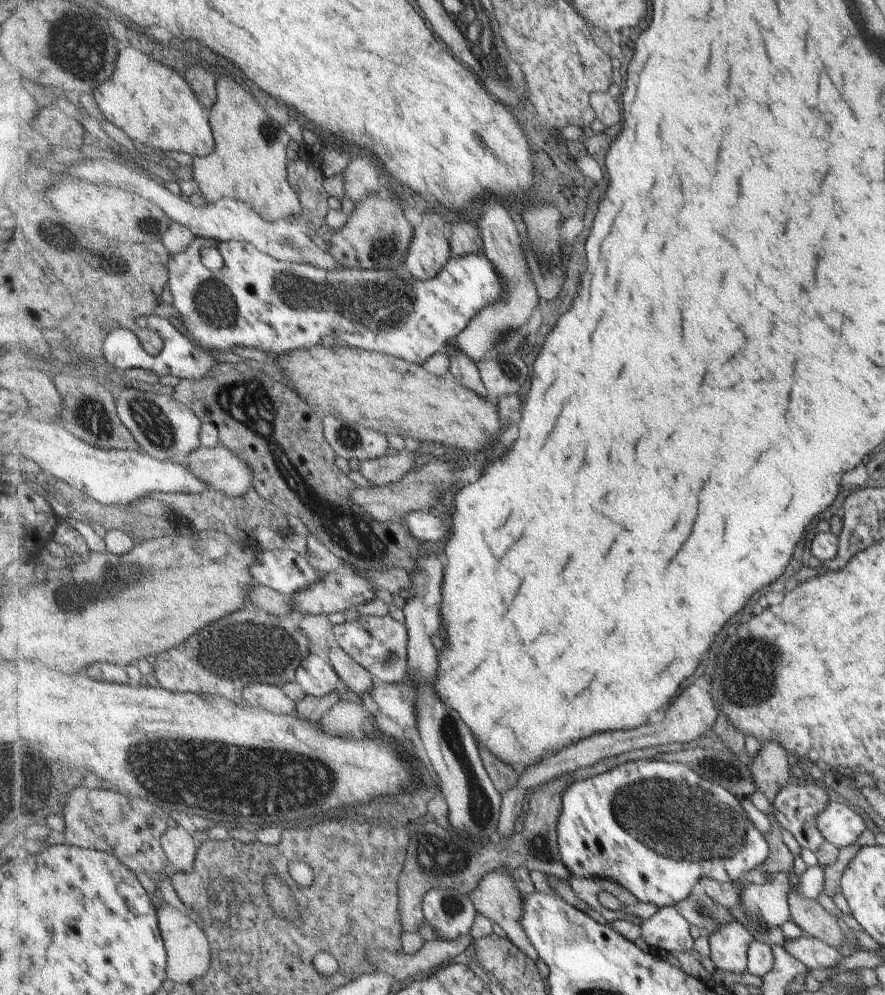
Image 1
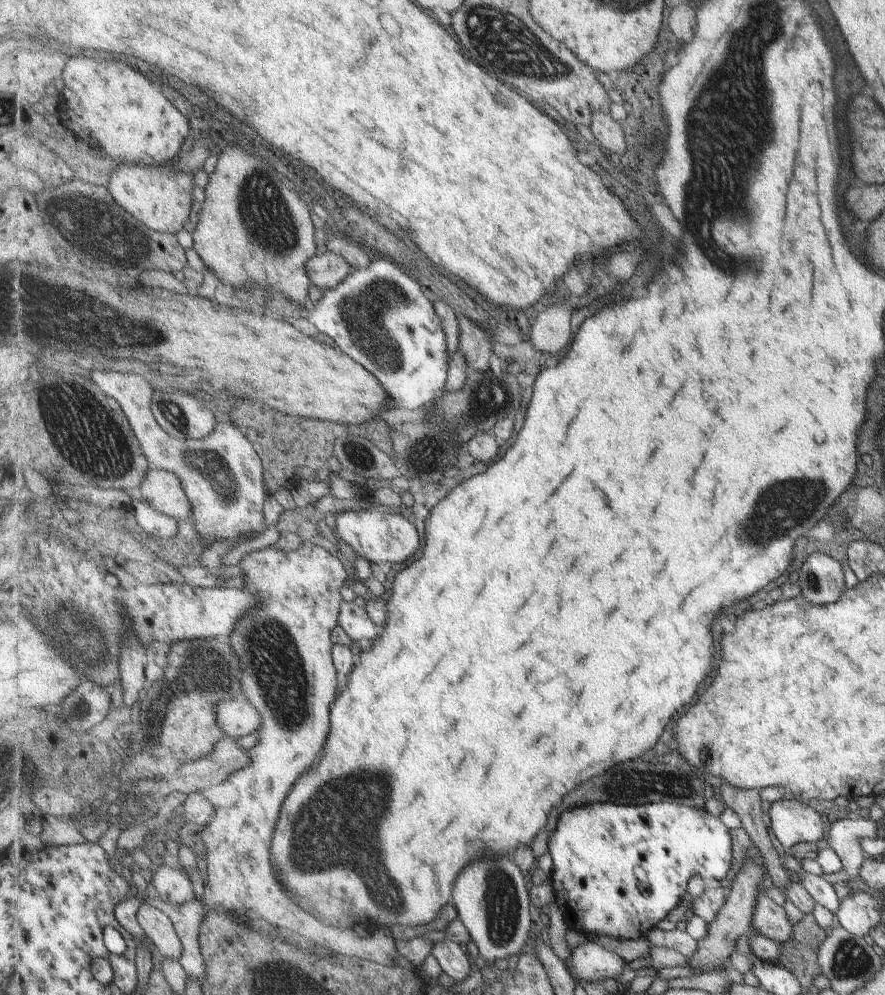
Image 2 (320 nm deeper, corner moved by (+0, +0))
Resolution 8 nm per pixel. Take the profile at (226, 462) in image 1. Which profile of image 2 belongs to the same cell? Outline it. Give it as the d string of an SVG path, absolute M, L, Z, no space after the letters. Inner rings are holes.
M151 469L145 482L133 494L161 513L178 520L194 520L193 506L180 477L164 469Z

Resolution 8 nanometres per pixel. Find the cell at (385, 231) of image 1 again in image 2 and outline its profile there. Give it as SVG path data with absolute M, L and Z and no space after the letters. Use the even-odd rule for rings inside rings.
M327 251L323 256L311 258L307 264L307 271L313 284L325 291L340 286L354 273L354 268L341 254Z

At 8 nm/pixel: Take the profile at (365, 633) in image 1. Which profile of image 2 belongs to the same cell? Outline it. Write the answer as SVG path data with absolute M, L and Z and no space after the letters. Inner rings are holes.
M346 601L340 604L340 622L338 625L348 633L352 640L360 641L364 638L372 638L378 640L380 630L376 623L372 620L367 607L362 608L355 601Z

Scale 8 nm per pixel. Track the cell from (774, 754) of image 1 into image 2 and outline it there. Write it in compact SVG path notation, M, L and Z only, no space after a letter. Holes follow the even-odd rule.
M748 855L731 888L727 890L725 902L719 910L718 916L708 924L707 935L697 941L697 949L694 956L687 960L686 965L696 973L715 972L718 974L717 971L719 969L730 963L730 956L735 951L737 942L753 928L753 910L763 872L764 870L749 861Z

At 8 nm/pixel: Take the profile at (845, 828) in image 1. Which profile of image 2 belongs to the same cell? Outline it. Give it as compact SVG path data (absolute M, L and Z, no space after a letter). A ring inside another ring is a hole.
M792 796L773 802L766 821L786 850L798 842L818 842L823 837L821 816L810 803Z

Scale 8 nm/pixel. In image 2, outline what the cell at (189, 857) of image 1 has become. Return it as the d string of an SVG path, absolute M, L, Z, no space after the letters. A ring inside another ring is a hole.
M163 860L154 875L149 875L149 881L159 894L159 899L174 906L190 902L194 898L194 884L190 878L176 866L169 866Z

